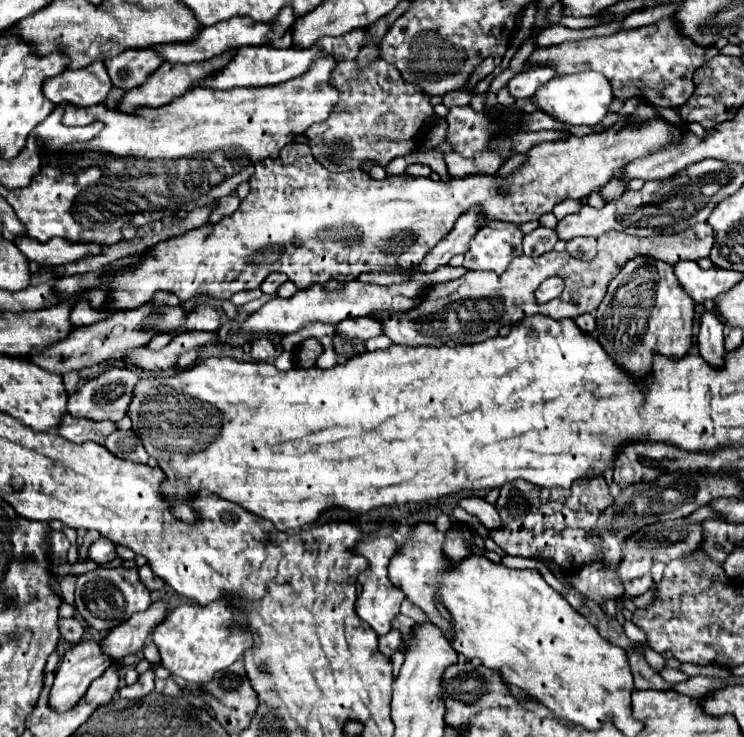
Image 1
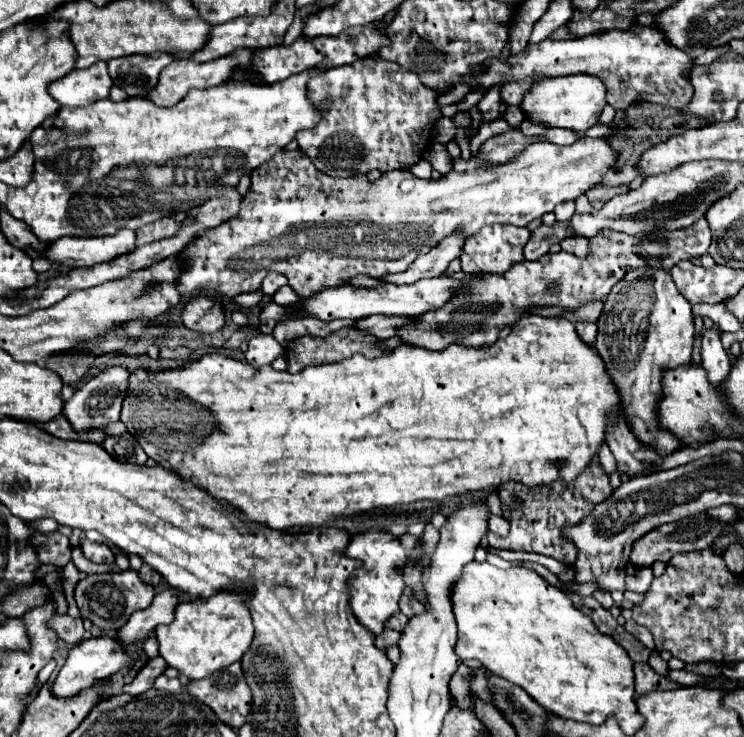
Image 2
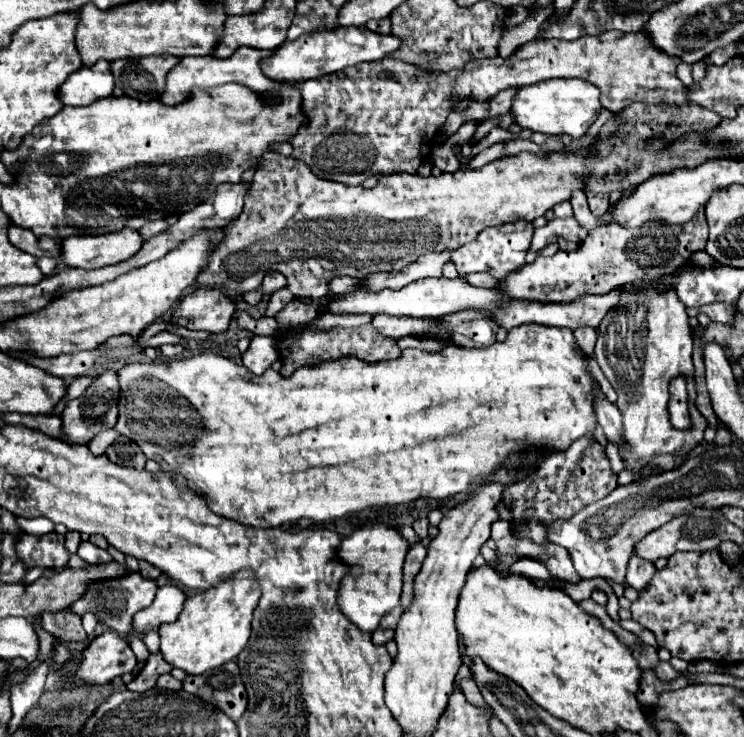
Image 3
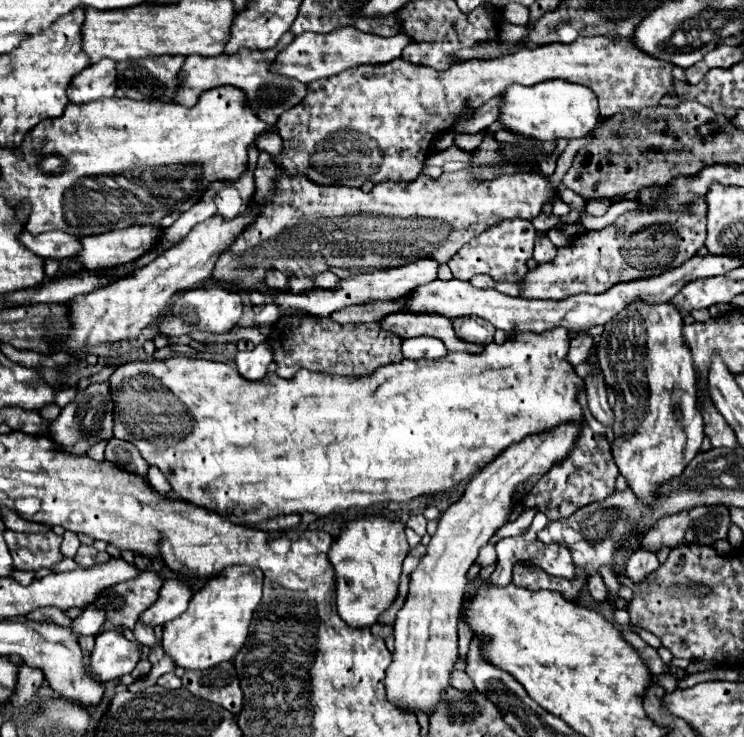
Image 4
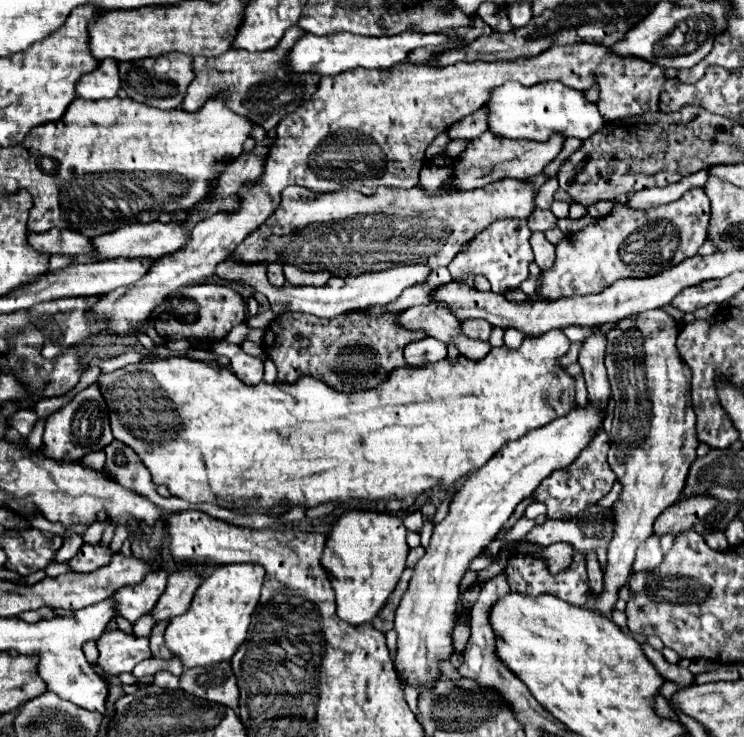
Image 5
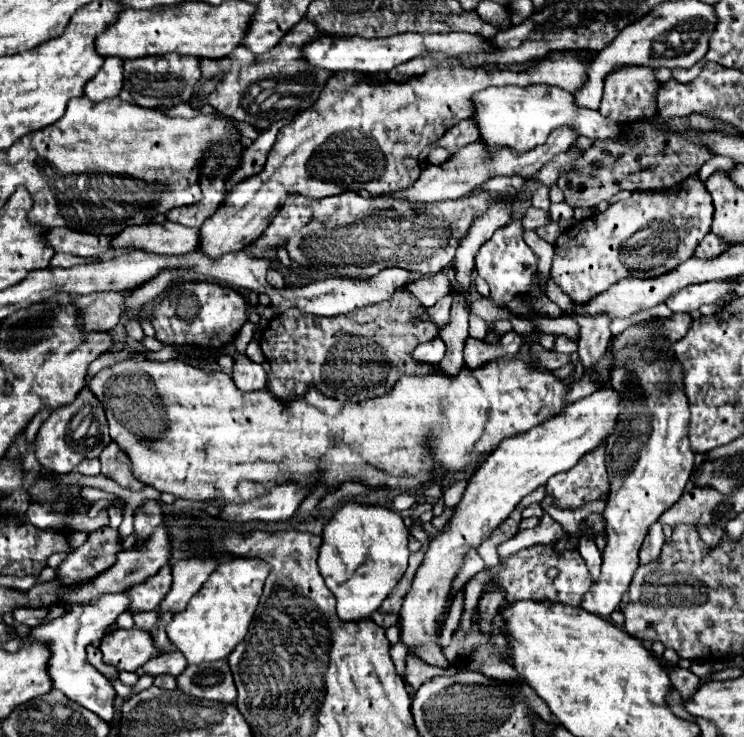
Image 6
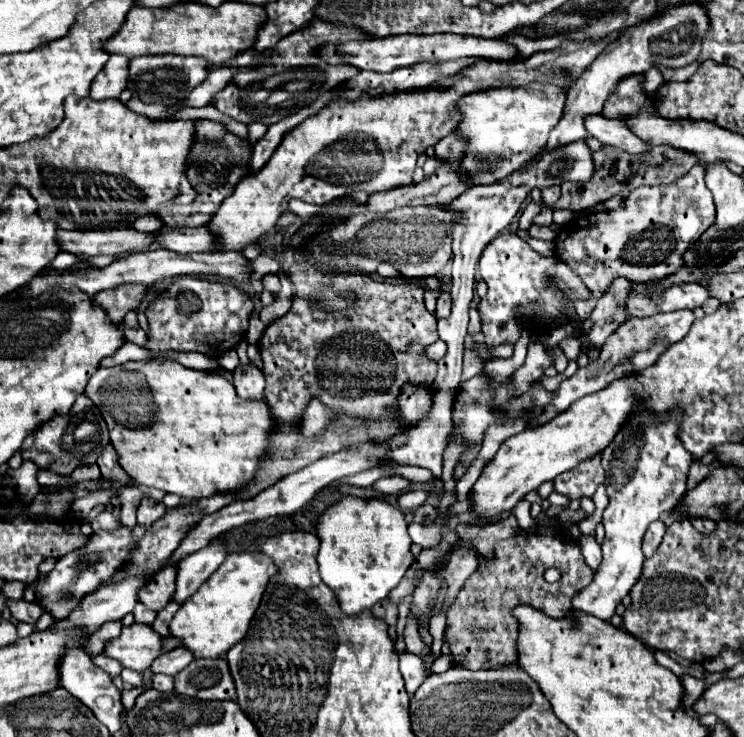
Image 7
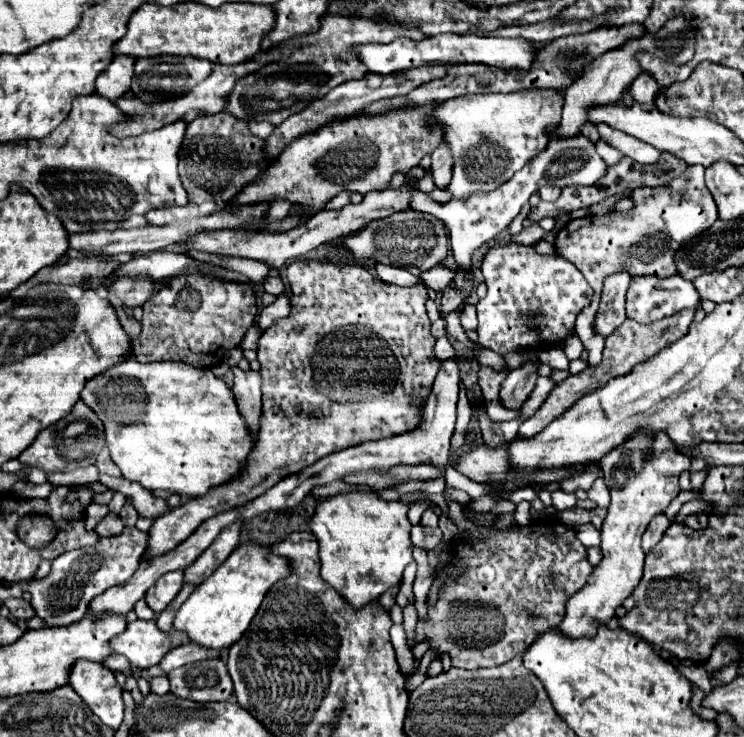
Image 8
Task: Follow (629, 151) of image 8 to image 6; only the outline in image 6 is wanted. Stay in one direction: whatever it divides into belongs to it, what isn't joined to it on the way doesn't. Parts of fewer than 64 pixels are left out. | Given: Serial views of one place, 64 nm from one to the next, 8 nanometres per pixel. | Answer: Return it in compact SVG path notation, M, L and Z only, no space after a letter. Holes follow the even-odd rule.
M530 84L526 88L520 86L500 86L500 88L486 88L484 92L476 94L476 104L472 120L478 126L480 140L490 148L490 152L496 152L500 148L512 148L512 152L528 152L548 138L548 134L566 124L576 128L580 136L588 138L618 138L622 132L622 126L614 120L608 120L600 116L600 112L588 110L588 108L578 108L574 104L574 98L568 90L562 90L558 86L548 86L548 84Z

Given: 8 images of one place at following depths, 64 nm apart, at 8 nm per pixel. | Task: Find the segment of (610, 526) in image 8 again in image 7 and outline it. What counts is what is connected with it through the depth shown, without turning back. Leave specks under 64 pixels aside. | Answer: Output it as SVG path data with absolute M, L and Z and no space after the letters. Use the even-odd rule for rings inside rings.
M636 414L626 428L622 428L608 450L602 452L606 470L606 490L610 504L604 510L606 536L602 542L602 562L594 572L594 580L572 598L572 614L584 612L600 620L610 620L616 606L628 596L636 580L642 576L642 536L650 522L662 514L672 512L686 492L686 476L692 464L692 454L684 450L678 440L678 422L682 416L672 416L668 422L658 422L650 414Z

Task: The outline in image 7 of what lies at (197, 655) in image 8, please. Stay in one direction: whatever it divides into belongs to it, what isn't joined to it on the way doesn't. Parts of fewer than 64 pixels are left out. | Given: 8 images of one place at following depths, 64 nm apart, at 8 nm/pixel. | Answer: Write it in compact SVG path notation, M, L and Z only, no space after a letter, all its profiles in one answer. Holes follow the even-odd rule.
M178 646L170 652L164 652L162 656L158 656L158 660L154 660L154 664L150 666L152 674L170 674L174 676L176 672L180 672L184 666L188 666L194 660L192 652L186 652L184 646Z

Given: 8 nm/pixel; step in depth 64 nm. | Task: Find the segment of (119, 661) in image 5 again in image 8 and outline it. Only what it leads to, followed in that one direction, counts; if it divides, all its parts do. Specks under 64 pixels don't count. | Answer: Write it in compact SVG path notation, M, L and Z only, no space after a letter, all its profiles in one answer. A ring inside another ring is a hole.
M134 620L128 628L110 642L114 654L122 654L136 668L150 668L160 664L160 660L176 646L190 642L188 636L182 638L180 632L162 632L152 620Z

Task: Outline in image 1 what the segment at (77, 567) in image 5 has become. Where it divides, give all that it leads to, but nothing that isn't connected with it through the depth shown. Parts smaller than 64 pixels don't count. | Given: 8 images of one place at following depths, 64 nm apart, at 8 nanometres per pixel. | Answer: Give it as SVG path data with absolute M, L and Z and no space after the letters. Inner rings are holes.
M100 538L94 544L90 544L88 548L88 560L96 562L96 564L106 564L112 562L116 558L116 546L108 540L108 538Z

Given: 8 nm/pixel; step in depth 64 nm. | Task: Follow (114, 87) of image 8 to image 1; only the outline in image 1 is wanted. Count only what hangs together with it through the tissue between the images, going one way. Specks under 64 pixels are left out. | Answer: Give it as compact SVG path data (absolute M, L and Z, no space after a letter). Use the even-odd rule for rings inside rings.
M96 60L94 64L82 68L82 70L66 70L54 78L48 78L44 82L44 94L50 102L54 104L62 104L62 102L68 102L72 106L94 106L94 104L100 104L106 100L108 92L112 88L112 82L108 78L108 72L106 72L106 66L104 62Z

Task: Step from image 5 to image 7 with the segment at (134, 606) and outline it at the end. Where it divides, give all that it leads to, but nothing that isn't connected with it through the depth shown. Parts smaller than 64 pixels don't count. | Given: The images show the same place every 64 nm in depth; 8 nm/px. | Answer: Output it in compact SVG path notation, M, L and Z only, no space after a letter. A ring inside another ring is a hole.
M166 566L154 574L154 578L140 590L140 602L158 612L162 610L174 596L176 590L176 566Z

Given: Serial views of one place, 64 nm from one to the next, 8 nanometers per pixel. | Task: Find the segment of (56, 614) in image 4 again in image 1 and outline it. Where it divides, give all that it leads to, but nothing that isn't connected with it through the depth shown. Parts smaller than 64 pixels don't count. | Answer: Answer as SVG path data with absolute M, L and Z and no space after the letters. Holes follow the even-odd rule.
M60 618L58 620L58 630L62 634L62 640L66 640L68 644L80 642L82 634L84 634L84 626L76 618Z

